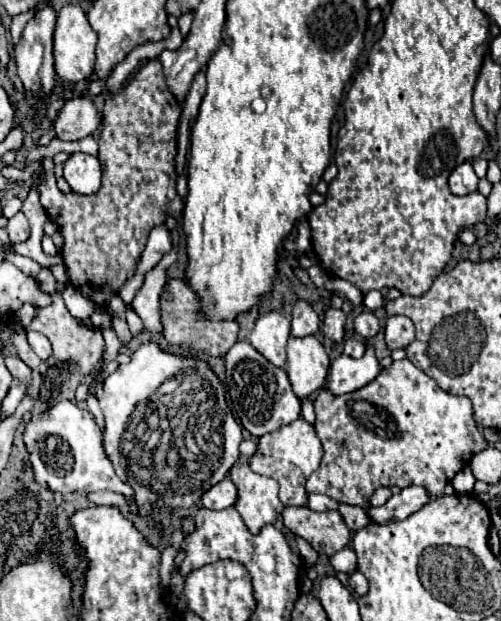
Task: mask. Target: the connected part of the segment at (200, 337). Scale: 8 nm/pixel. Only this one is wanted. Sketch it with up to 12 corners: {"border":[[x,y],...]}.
{"border":[[182,278],[160,294],[168,344],[224,356],[238,324],[200,318]]}

